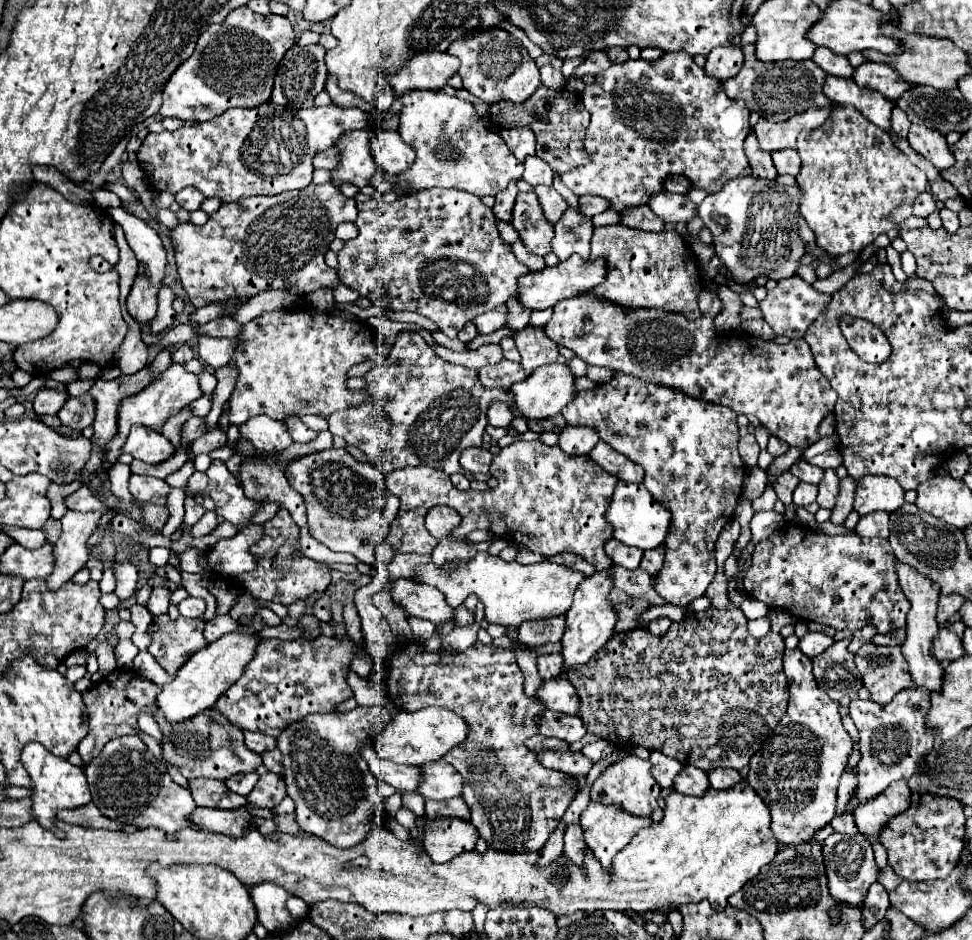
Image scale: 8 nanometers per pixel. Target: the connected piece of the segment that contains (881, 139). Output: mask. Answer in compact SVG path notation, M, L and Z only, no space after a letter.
M832 106L828 120L810 132L798 136L798 154L802 158L802 170L798 174L798 186L802 190L800 214L816 234L816 244L828 254L860 252L876 240L876 236L886 234L912 215L912 204L920 192L926 190L926 176L908 160L908 156L892 142L892 136L852 108L852 106Z

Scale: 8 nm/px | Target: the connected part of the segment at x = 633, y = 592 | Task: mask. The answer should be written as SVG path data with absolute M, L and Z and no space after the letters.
M612 566L610 572L612 572L614 588L624 590L628 596L646 596L656 606L664 604L664 600L654 592L650 578L648 578L648 574L644 574L644 570L640 570L640 568L638 570L624 570L620 566Z

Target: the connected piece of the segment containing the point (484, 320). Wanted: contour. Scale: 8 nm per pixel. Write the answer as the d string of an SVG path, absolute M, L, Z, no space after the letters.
M500 304L494 310L488 310L488 314L476 316L472 322L480 334L490 334L504 326L504 318L506 318L506 304Z

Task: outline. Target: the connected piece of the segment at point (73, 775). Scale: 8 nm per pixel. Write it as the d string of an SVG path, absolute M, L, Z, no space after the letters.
M28 742L24 746L22 764L34 782L34 788L32 788L32 816L34 816L34 820L42 828L52 830L58 836L64 836L62 830L58 830L52 820L56 816L56 810L60 810L60 808L78 808L78 806L84 806L90 802L90 790L88 790L84 768L72 766L68 760L54 756L50 750L40 746L38 742Z

